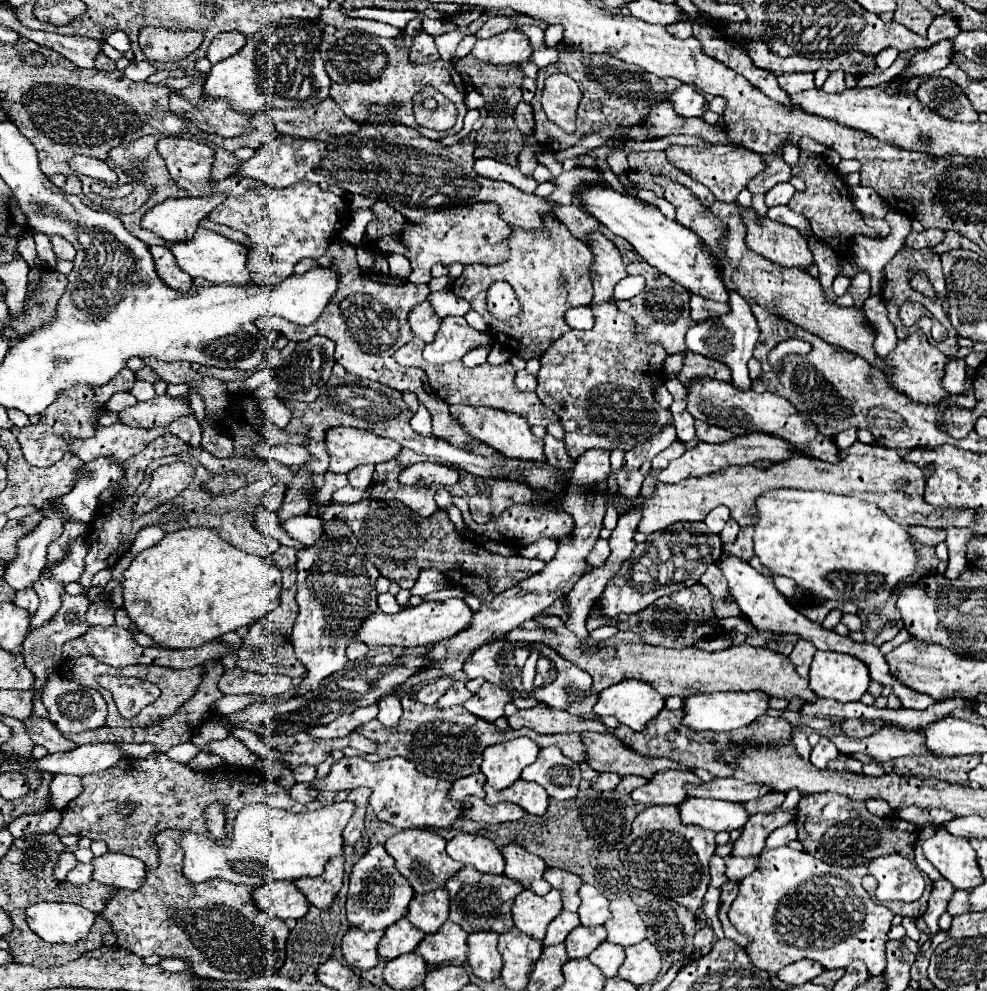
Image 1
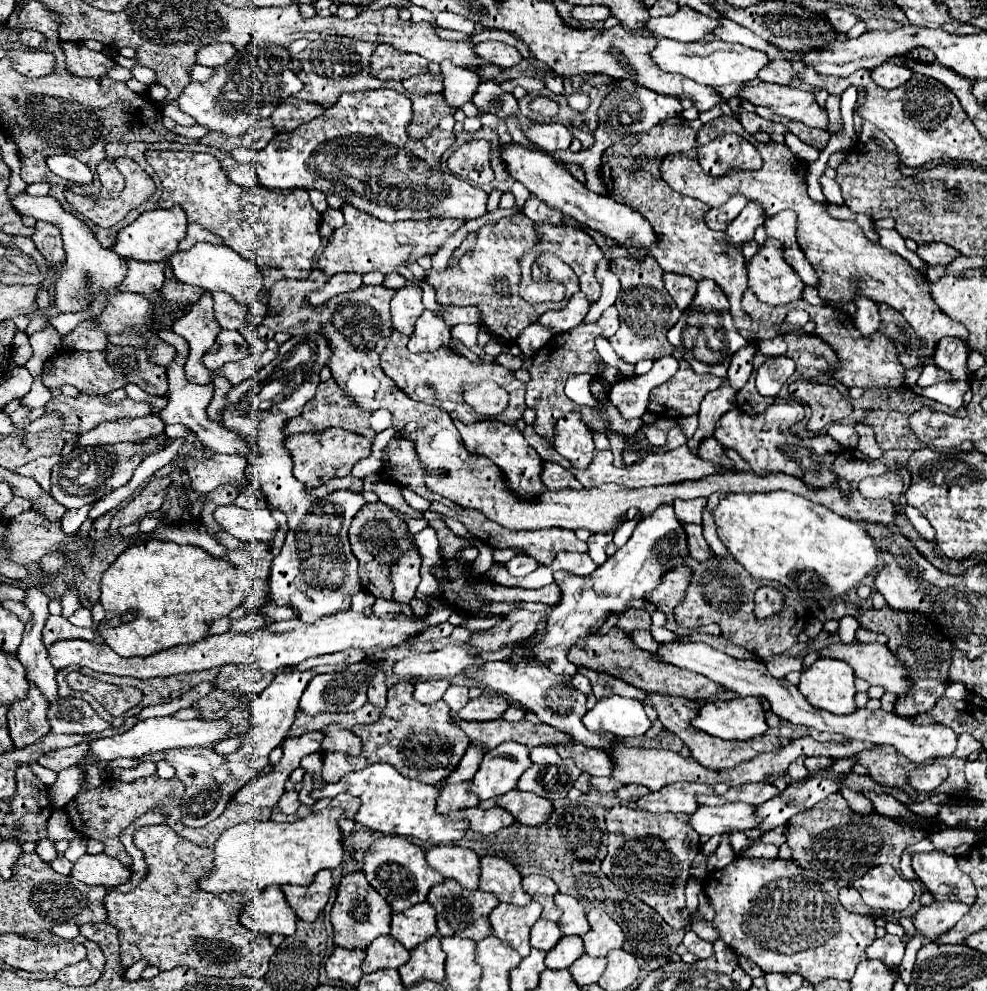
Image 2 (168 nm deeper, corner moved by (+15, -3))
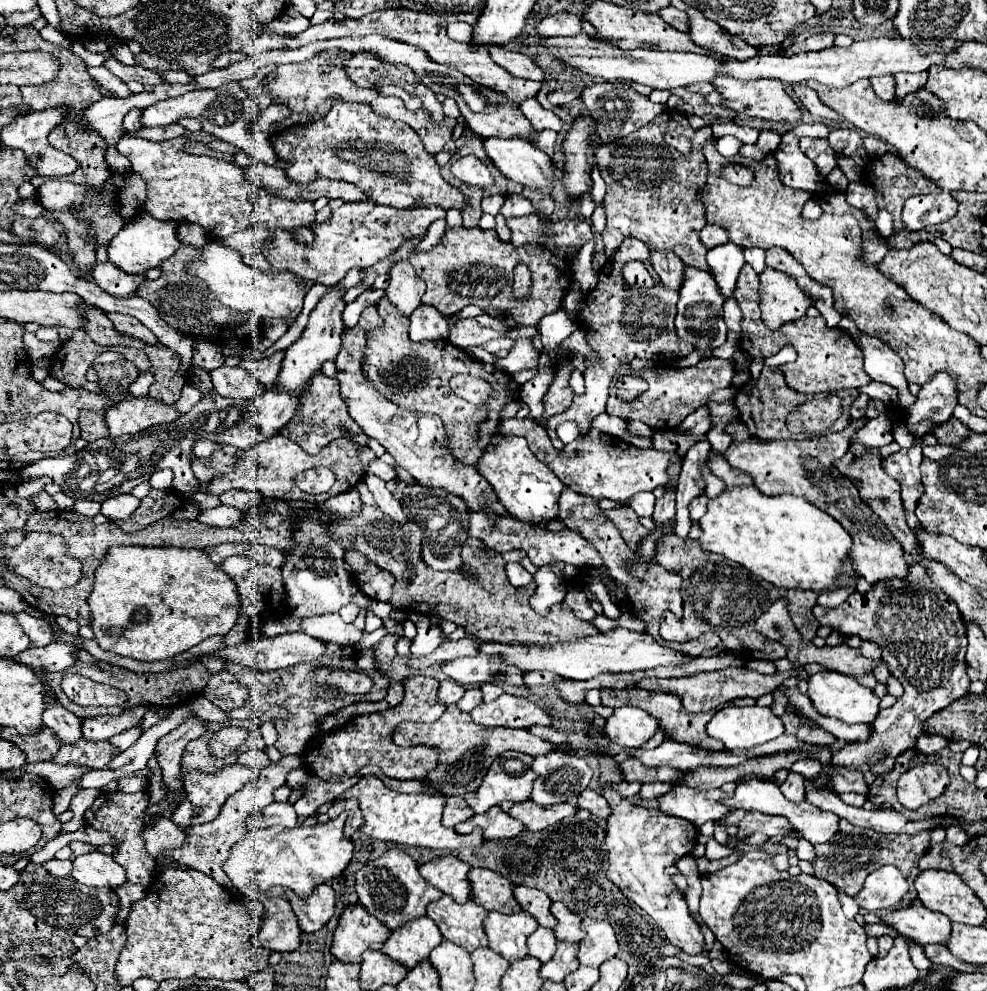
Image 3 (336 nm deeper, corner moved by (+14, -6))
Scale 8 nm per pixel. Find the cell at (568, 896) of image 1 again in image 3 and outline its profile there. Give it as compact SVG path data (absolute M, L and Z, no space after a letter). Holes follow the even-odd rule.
M520 885L520 887L514 889L514 897L516 897L516 901L522 905L524 911L528 911L530 915L534 915L534 917L538 919L538 923L540 923L542 927L554 929L556 919L554 919L554 915L550 913L550 903L552 903L552 901L550 901L550 897L548 897L544 891L540 891L540 889L530 889L530 887Z

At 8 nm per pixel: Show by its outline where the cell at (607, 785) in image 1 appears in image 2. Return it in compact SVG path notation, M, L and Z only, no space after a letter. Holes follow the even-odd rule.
M591 777L590 784L592 788L595 790L599 790L599 792L612 792L616 791L615 788L619 788L619 786L623 786L623 784L619 784L619 782L615 782L616 779L613 777Z

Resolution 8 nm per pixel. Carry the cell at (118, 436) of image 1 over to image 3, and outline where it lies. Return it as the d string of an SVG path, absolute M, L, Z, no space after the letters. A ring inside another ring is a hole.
M134 397L108 409L104 423L108 427L108 439L116 439L120 435L140 433L154 425L172 423L178 415L180 413L172 405L164 405L152 397Z

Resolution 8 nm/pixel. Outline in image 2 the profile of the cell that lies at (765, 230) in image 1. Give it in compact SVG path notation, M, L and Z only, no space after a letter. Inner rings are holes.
M769 238L753 256L753 262L747 266L747 274L749 288L769 306L783 306L799 300L805 288L793 268L781 260L781 244L773 244Z

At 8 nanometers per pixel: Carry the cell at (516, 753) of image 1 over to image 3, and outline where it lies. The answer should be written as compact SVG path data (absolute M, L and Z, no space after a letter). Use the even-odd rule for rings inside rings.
M506 751L494 759L490 765L490 771L484 775L474 801L468 801L468 805L474 809L474 813L484 813L490 807L498 805L500 801L526 801L532 789L532 781L536 779L534 771L530 769L532 757L516 751ZM520 761L524 763L524 769L520 773L512 773L506 769L506 763Z

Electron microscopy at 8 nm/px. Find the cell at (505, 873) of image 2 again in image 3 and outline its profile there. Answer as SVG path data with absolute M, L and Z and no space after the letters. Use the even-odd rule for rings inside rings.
M472 869L468 873L470 887L472 887L472 899L474 903L486 907L488 911L500 911L500 913L518 913L522 907L518 907L514 899L514 885L508 883L502 875L490 871L490 869Z

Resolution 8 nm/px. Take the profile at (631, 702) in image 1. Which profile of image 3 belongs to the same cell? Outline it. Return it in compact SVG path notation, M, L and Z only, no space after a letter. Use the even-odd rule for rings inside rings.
M618 707L606 719L604 735L622 747L642 747L658 729L658 721L638 707Z

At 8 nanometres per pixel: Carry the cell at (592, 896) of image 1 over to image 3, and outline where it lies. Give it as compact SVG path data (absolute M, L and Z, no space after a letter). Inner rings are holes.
M556 901L552 903L552 915L558 919L558 925L554 927L554 933L558 937L558 941L570 941L570 943L576 943L576 941L582 941L582 927L580 927L580 917L574 915L562 901Z

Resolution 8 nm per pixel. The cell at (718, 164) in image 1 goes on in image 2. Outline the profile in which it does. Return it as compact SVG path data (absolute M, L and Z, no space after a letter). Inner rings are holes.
M771 144L761 148L763 152L763 168L755 172L743 172L735 170L727 176L709 176L701 170L695 152L683 152L673 154L663 160L661 164L661 176L663 180L677 192L697 198L705 202L711 208L719 208L725 204L733 194L741 194L747 200L755 200L763 204L763 212L767 218L775 216L779 210L793 210L797 214L797 242L809 260L809 264L821 274L823 282L819 288L819 296L823 300L833 302L853 302L855 290L851 284L857 280L857 294L873 300L875 304L887 304L903 314L903 318L913 328L917 340L921 342L919 350L905 350L899 354L899 360L905 368L919 368L923 366L921 358L927 358L933 354L941 338L953 336L961 340L965 346L969 346L969 332L963 324L957 324L955 320L949 320L931 300L927 280L905 260L901 260L899 254L885 250L879 244L869 242L861 228L855 222L847 220L835 220L827 212L827 204L819 204L809 198L807 194L807 168L803 164L797 164L797 158L783 158L781 152L771 148Z

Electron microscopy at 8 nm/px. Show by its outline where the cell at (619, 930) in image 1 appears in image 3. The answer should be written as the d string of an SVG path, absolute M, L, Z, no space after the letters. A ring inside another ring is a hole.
M584 919L582 929L586 937L580 941L578 961L588 967L600 967L606 959L618 953L618 939L608 921L602 919Z

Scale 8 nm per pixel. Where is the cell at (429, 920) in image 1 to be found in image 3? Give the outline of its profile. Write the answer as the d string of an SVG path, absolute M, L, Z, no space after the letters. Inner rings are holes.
M426 915L422 919L412 919L406 923L406 927L398 927L398 931L392 931L382 951L412 969L422 959L426 959L430 951L440 945L440 941L442 935L436 923Z

